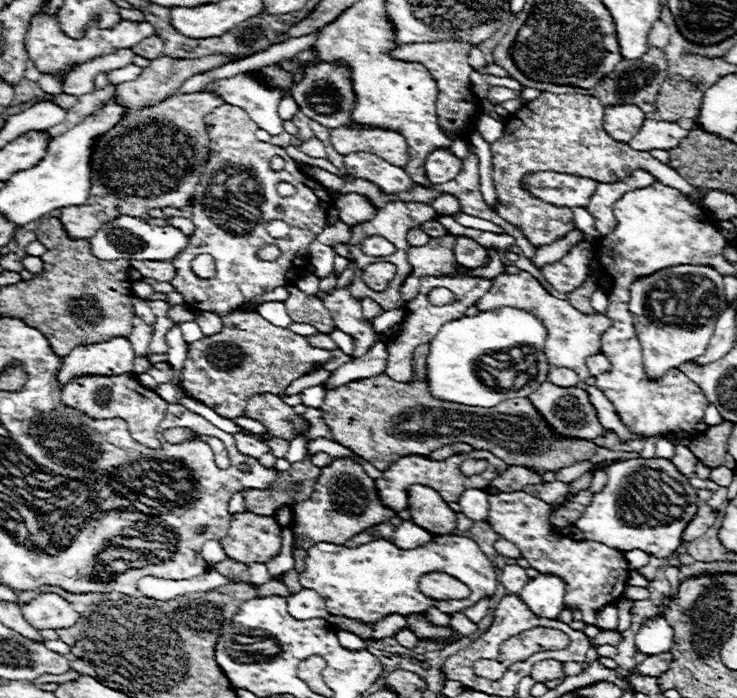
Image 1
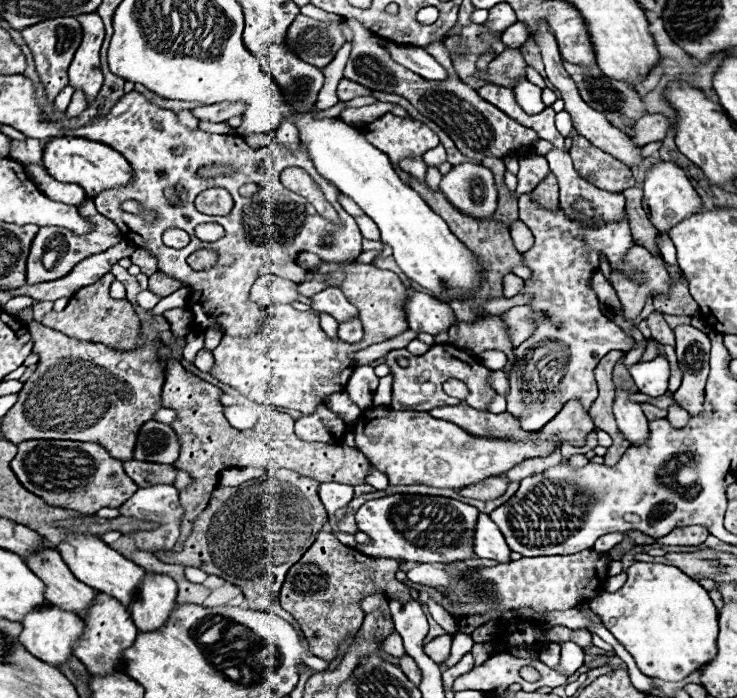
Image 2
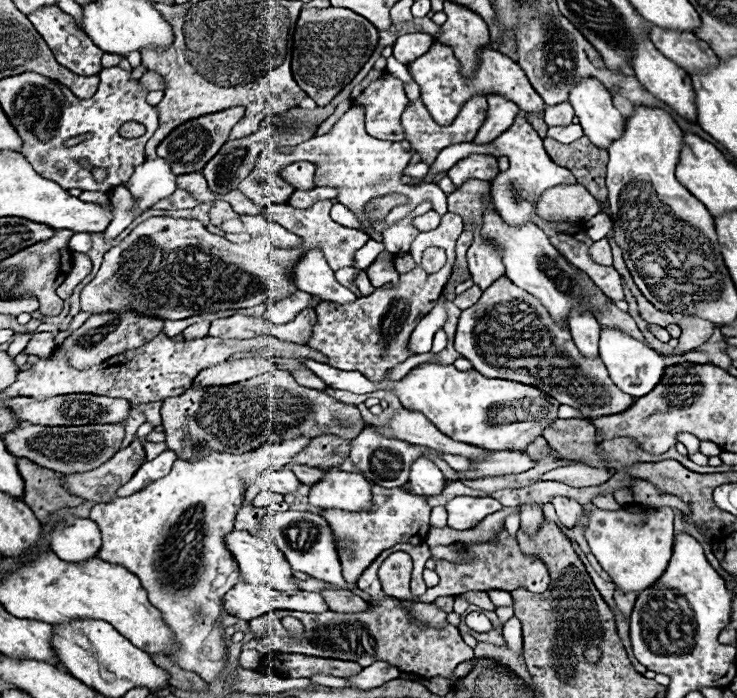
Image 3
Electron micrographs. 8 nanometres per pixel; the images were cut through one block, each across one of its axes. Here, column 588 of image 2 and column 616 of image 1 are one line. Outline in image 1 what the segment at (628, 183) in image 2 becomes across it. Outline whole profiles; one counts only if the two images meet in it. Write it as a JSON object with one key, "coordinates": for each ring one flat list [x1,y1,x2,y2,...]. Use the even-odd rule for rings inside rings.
{"coordinates":[[540,94,536,100,524,104,506,124,506,132,500,140,490,144,492,166,494,166,494,188,498,196,496,212,500,218,522,230,532,246,546,246,564,238,570,230,574,230,572,210,570,208,554,208,552,204,544,204,542,200,534,200,528,192,522,190,520,178,526,172,564,172,574,176,588,176,596,182,610,184,630,176,634,170,646,170,656,180,666,186,672,186,686,194,692,202,702,204,702,196,694,186,690,186,680,174,660,164,648,152,634,152,628,144,610,140,602,128,604,106,594,96,580,94]]}

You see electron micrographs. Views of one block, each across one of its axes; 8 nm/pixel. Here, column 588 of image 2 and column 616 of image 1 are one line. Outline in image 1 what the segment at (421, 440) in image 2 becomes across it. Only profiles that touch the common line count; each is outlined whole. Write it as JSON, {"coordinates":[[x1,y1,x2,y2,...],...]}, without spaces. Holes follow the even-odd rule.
{"coordinates":[[588,386,586,392,588,392,588,398,590,398,590,402,594,404,594,408,596,408,596,412,598,412,598,418,600,418,600,422,604,424,604,428,616,432,620,438,632,438,632,434,624,428,622,420,620,420,618,414,614,412,612,402,610,402,606,396,602,396,602,392,598,392,594,386]]}

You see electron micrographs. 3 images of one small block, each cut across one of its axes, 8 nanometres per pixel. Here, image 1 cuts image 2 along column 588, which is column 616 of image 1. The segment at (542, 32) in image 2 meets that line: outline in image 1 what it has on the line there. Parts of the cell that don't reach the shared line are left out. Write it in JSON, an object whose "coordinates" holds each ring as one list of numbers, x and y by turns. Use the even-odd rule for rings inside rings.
{"coordinates":[[632,104,604,110,604,130,618,142,630,142,642,126,646,114]]}

